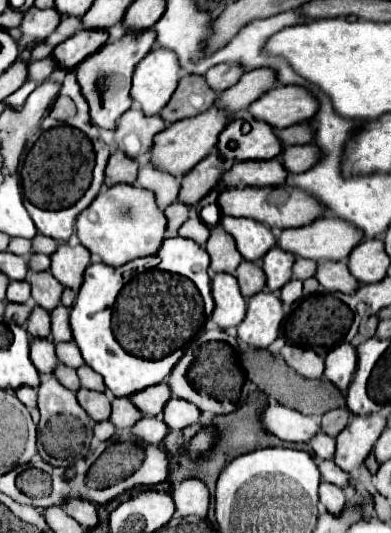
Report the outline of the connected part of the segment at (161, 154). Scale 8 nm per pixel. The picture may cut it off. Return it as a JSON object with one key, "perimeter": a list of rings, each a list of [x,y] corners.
{"perimeter":[[[213,105],[205,113],[169,125],[165,131],[161,131],[159,137],[155,137],[155,147],[151,149],[151,163],[159,163],[159,167],[171,171],[175,177],[183,177],[195,163],[199,163],[199,159],[203,159],[217,145],[219,133],[227,127],[227,123],[229,113]]]}

